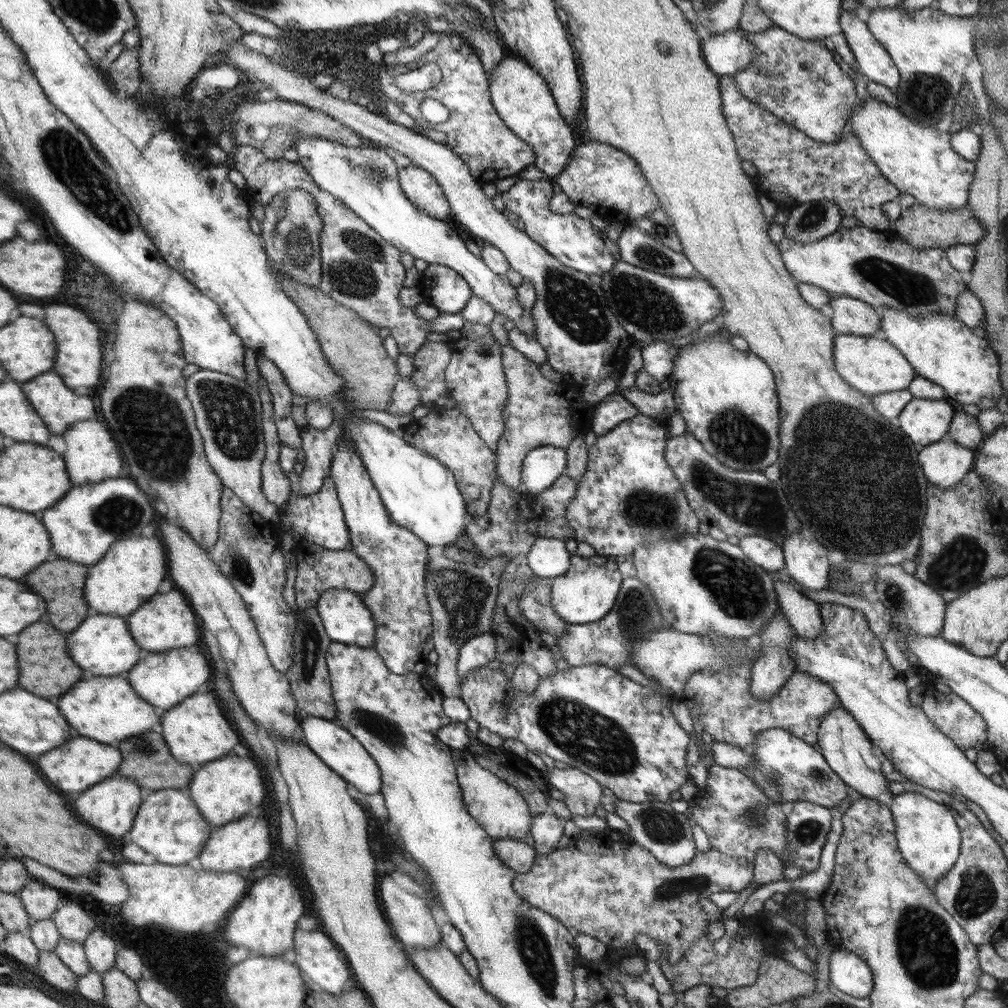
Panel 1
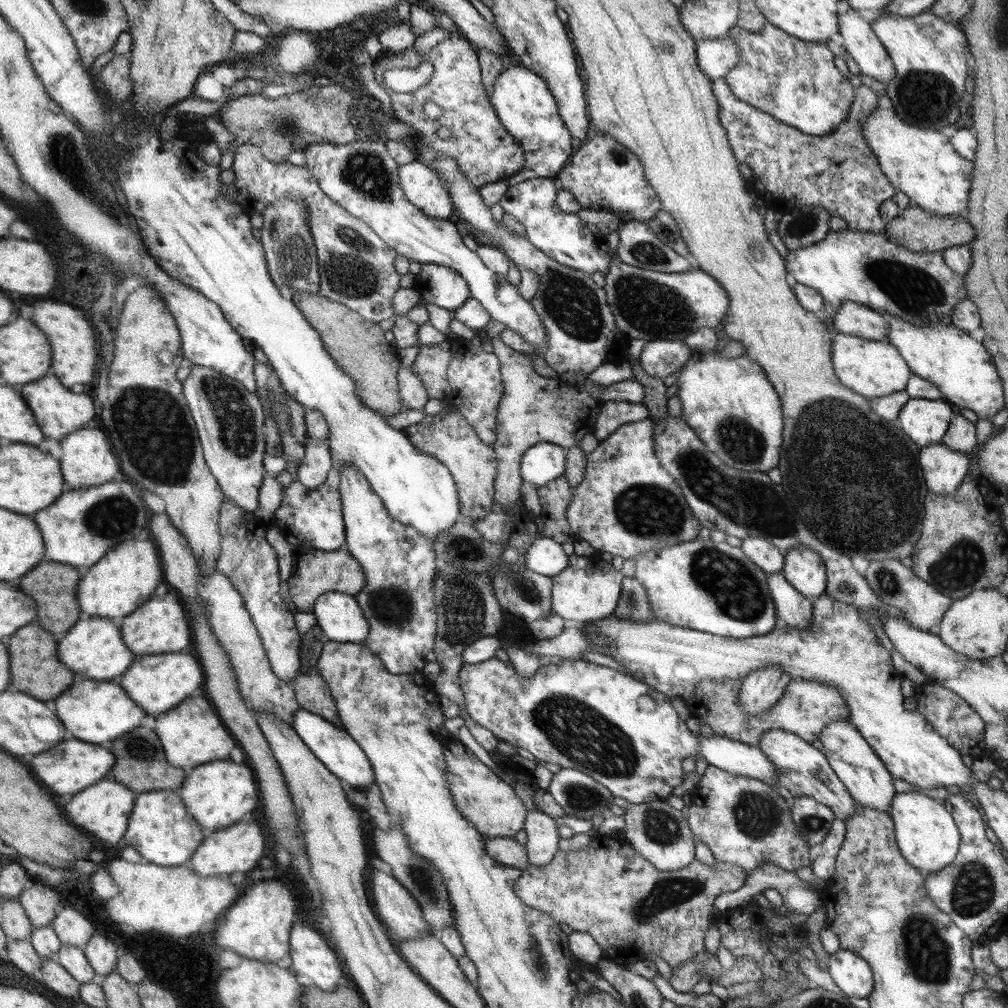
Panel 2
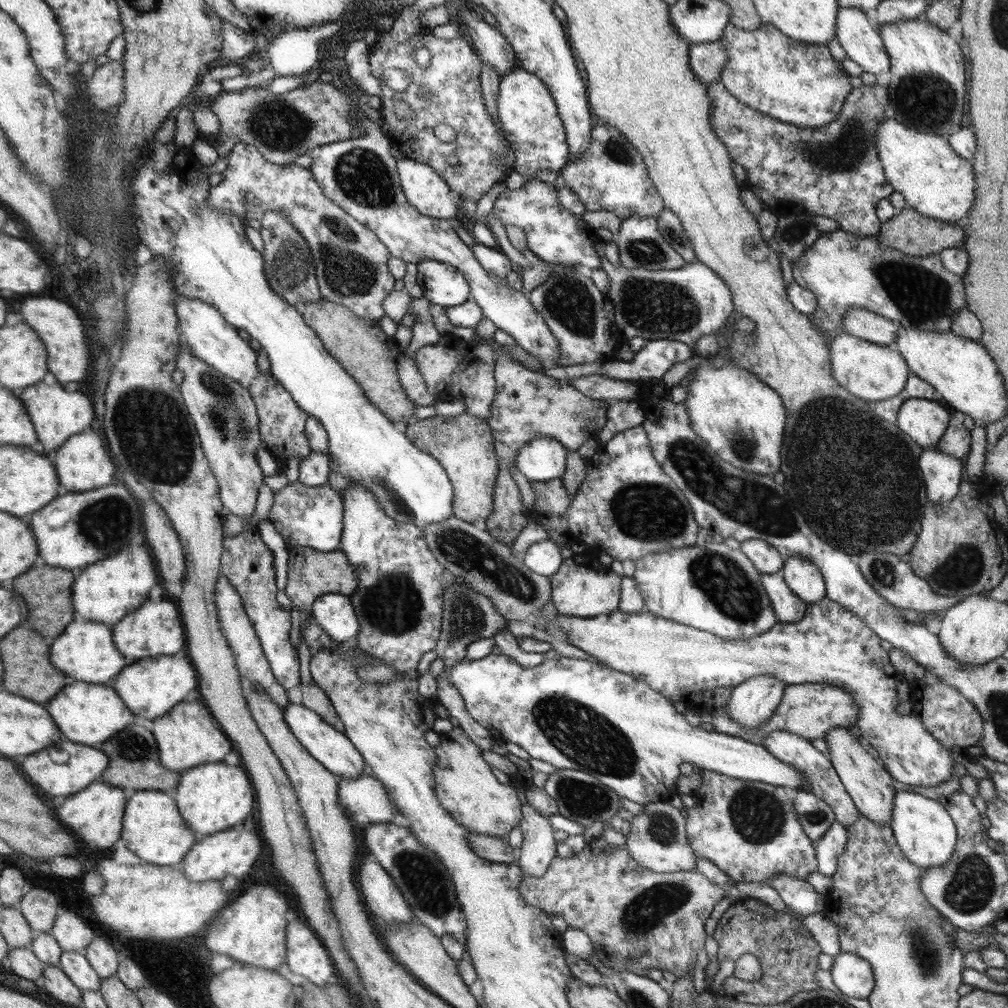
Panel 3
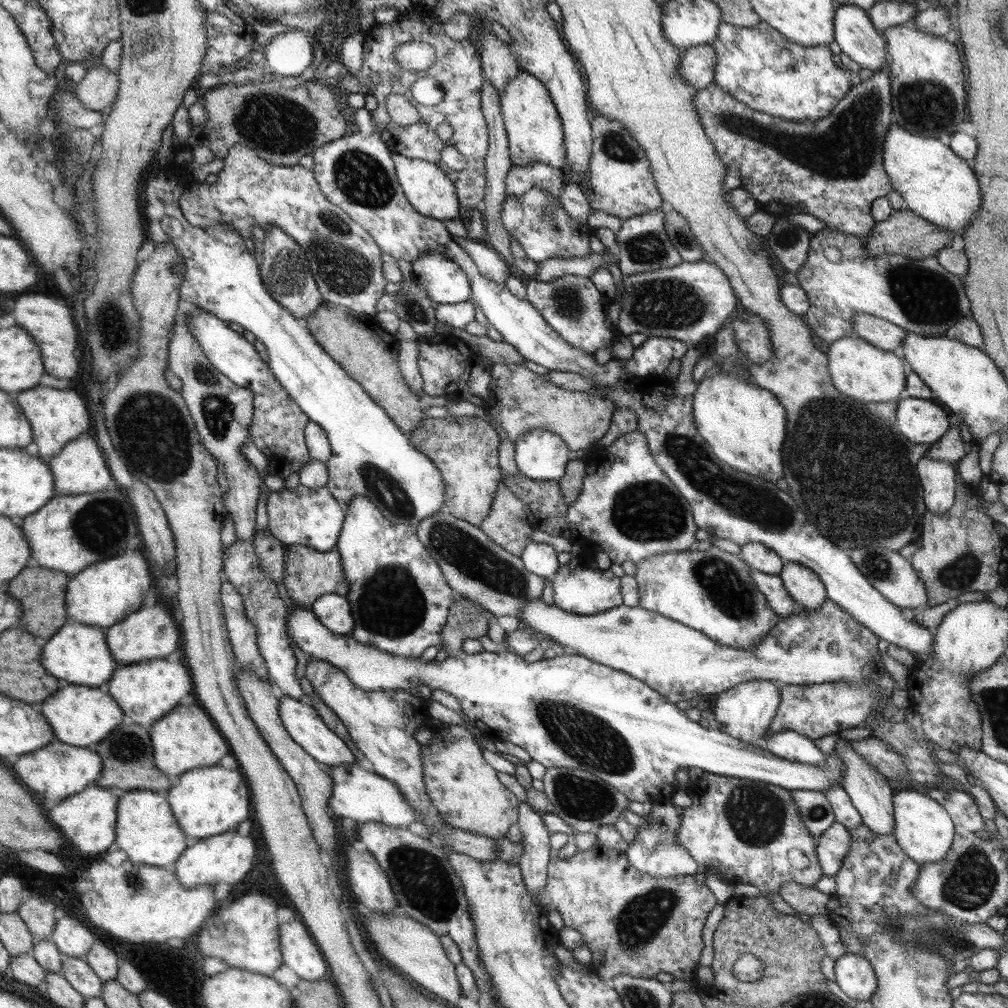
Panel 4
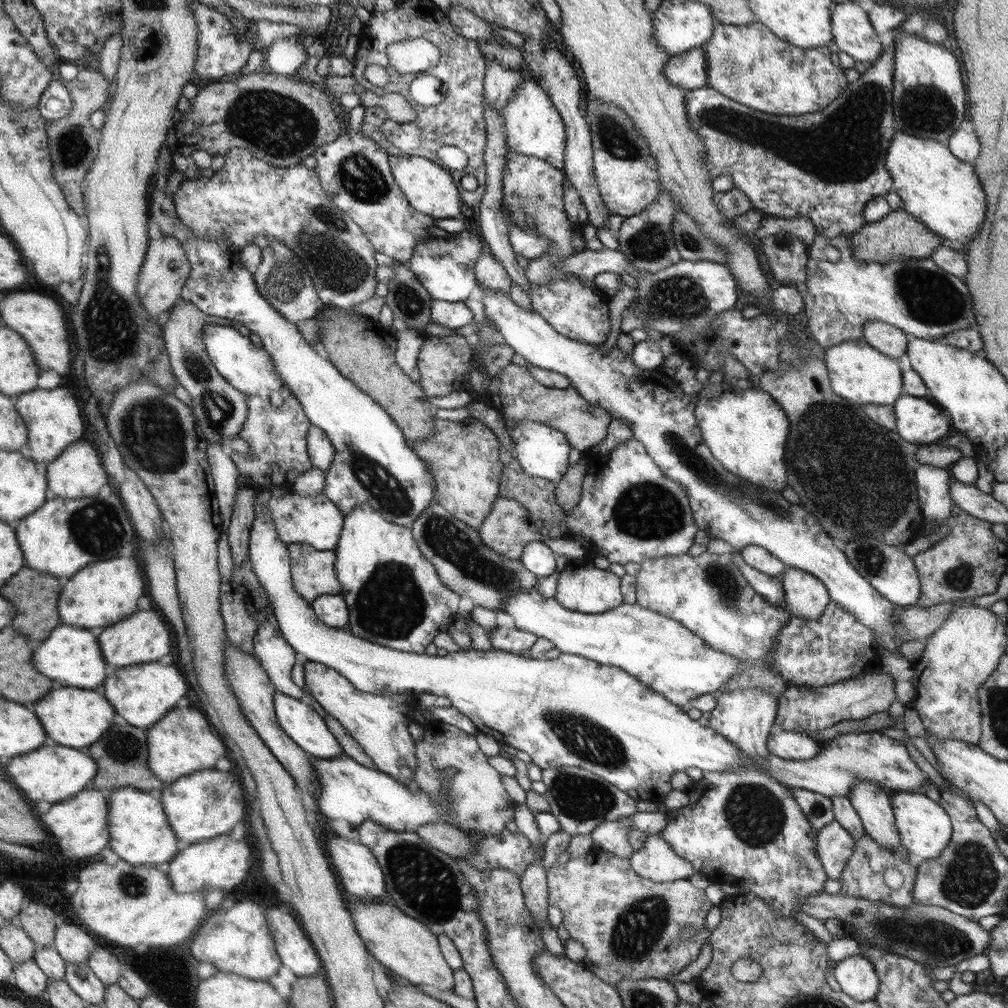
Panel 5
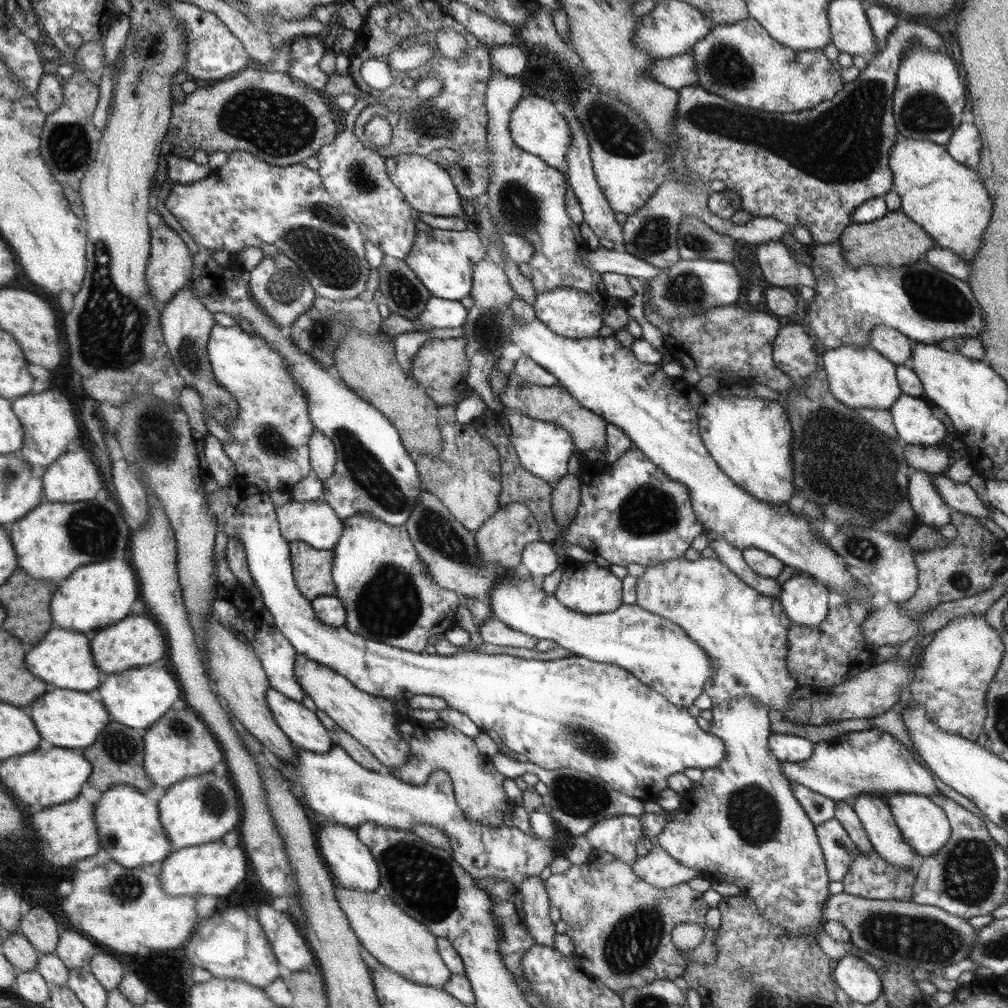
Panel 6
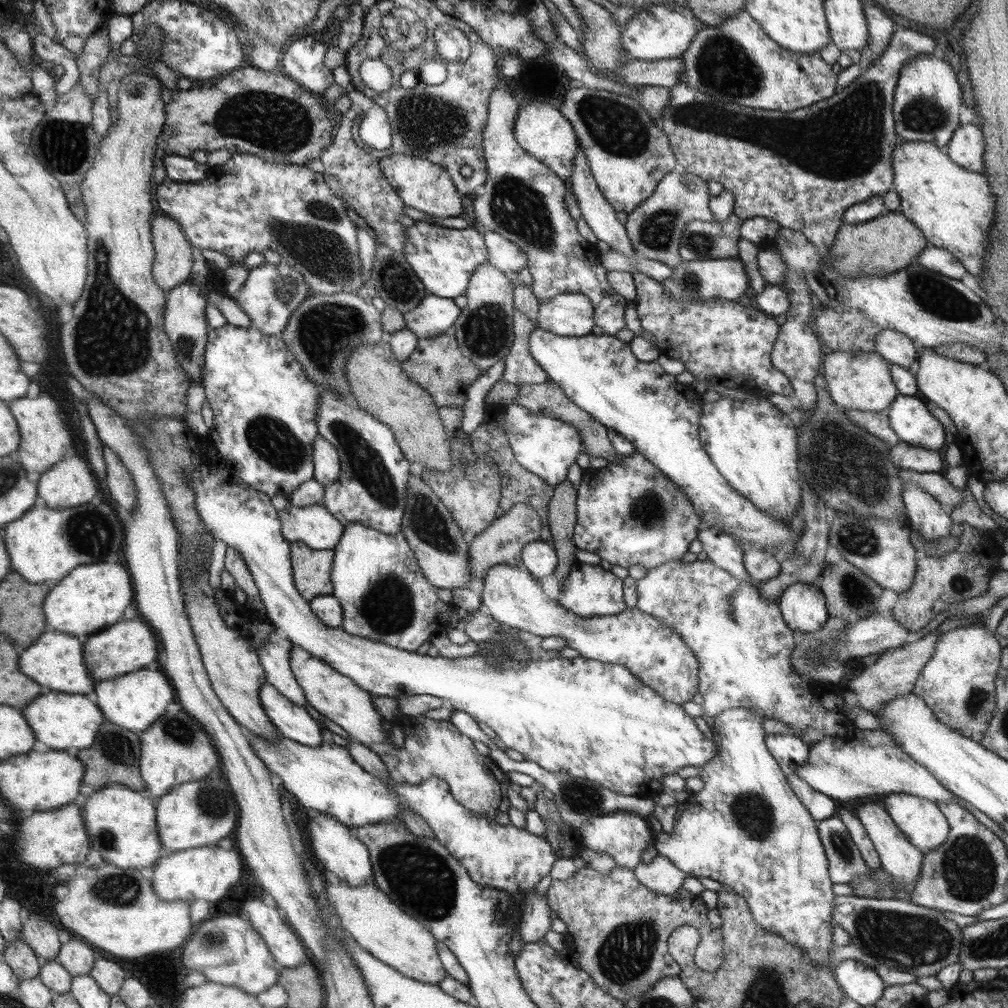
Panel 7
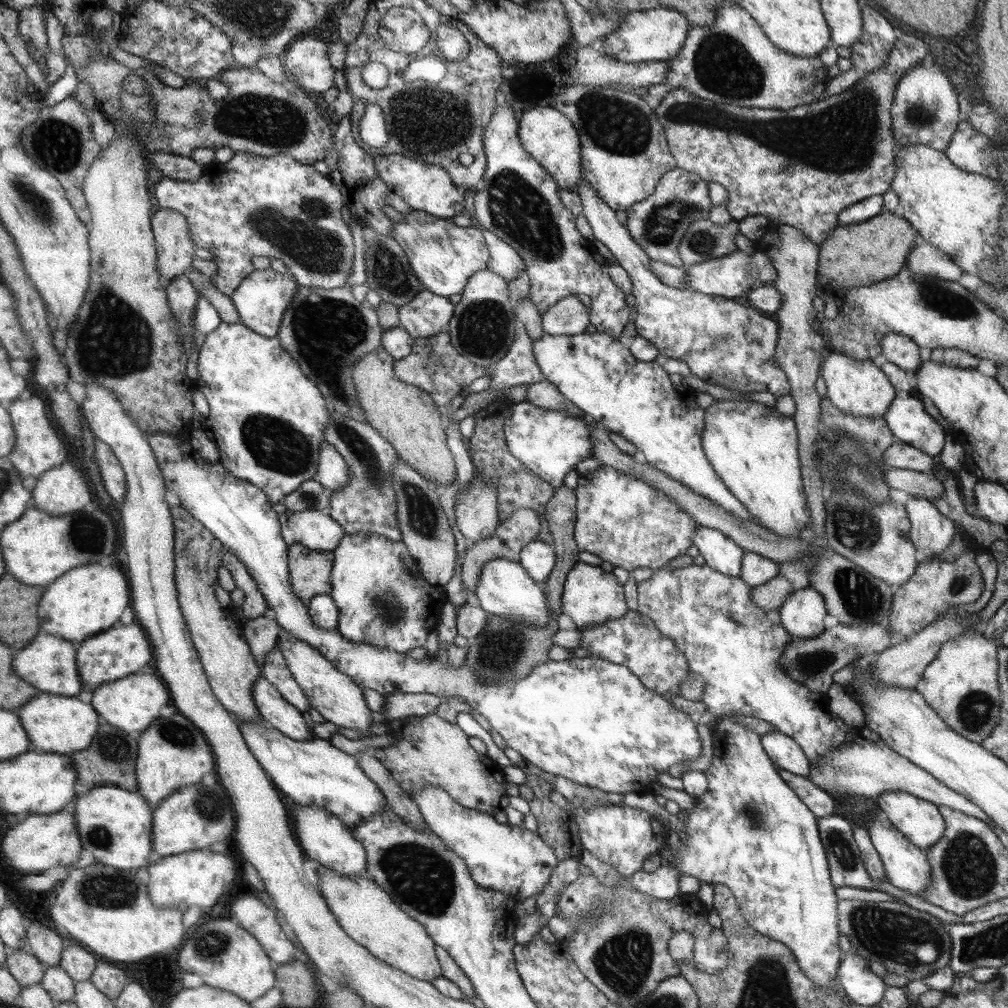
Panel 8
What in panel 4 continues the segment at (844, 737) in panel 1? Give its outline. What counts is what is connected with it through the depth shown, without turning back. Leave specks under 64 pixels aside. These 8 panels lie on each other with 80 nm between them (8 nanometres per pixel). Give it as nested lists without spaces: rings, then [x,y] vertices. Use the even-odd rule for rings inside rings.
[[[839,737],[835,749],[839,752],[839,757],[843,762],[843,789],[858,810],[863,824],[874,834],[893,834],[893,796],[897,791],[897,786],[885,780],[873,766],[870,766],[867,760],[849,745],[849,740]]]

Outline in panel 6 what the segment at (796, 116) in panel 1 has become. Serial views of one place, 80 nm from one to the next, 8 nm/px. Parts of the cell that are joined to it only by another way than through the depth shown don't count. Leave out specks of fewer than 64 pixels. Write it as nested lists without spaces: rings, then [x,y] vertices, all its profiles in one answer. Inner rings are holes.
[[[752,17],[728,23],[713,24],[708,34],[692,47],[696,63],[696,85],[729,102],[767,112],[798,112],[811,109],[820,102],[834,99],[844,88],[841,74],[834,69],[822,49],[794,51],[774,40],[768,31]]]

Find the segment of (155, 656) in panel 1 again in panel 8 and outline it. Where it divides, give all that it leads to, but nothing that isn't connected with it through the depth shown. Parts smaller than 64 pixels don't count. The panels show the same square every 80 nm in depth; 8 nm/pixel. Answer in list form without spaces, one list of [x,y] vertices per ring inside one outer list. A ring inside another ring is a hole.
[[[156,673],[132,674],[120,681],[113,681],[100,685],[92,693],[91,705],[95,707],[101,718],[108,724],[124,730],[124,732],[142,732],[146,730],[152,720],[158,718],[160,708],[170,702],[171,693]]]

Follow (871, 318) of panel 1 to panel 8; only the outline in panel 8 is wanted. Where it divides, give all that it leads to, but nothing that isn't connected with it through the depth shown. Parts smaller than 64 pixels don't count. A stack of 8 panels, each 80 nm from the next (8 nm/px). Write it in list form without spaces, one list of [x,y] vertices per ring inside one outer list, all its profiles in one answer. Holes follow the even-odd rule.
[[[895,333],[886,334],[881,340],[881,347],[886,360],[906,372],[915,373],[921,366],[920,347],[906,336]]]

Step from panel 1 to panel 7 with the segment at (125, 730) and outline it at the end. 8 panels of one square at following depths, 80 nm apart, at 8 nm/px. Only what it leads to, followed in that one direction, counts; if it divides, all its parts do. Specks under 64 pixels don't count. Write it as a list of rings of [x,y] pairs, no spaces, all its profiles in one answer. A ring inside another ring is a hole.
[[[54,690],[44,691],[35,700],[32,706],[24,708],[24,718],[32,722],[31,729],[34,730],[35,739],[38,742],[46,744],[52,750],[68,750],[68,748],[82,750],[92,746],[98,734],[98,728],[105,718],[98,703],[90,701],[84,694],[68,694]]]

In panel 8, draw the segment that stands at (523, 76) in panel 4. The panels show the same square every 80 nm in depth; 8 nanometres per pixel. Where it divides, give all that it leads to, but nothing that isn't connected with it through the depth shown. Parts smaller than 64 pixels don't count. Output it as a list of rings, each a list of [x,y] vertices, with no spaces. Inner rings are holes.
[[[536,106],[524,112],[518,120],[519,139],[523,146],[547,169],[560,188],[576,192],[583,177],[582,140],[578,128],[554,106]]]

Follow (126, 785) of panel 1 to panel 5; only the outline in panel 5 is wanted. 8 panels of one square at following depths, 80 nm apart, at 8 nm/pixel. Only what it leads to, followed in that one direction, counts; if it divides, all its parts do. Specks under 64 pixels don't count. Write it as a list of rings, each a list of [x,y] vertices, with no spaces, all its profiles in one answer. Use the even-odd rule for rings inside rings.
[[[83,790],[67,801],[52,806],[46,814],[40,816],[40,822],[48,834],[51,834],[52,842],[56,844],[60,856],[68,860],[80,860],[100,853],[100,850],[110,844],[107,798],[108,792],[105,790]]]

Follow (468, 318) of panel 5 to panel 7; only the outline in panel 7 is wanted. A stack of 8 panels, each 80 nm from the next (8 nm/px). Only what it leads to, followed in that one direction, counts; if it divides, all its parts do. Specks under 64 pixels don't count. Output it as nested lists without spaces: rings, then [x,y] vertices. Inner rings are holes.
[[[428,294],[416,308],[403,315],[407,329],[418,339],[426,339],[451,332],[460,313],[461,309],[453,299]]]

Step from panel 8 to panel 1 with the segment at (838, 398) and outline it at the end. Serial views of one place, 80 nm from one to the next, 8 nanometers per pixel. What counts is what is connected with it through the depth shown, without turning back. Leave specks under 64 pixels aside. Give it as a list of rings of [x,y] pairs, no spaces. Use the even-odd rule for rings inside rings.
[[[837,334],[833,342],[836,372],[852,387],[866,396],[906,390],[917,372],[902,353],[880,335],[860,337]]]

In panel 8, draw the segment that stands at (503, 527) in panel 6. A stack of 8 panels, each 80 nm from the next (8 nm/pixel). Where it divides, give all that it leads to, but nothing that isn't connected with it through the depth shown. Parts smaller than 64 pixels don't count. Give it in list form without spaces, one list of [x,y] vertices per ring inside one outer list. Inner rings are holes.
[[[531,508],[518,509],[508,520],[501,520],[499,529],[496,533],[488,538],[470,544],[462,560],[462,584],[468,593],[475,593],[479,585],[479,578],[483,574],[484,566],[492,560],[507,559],[512,562],[520,563],[521,553],[528,542],[537,541],[539,531],[541,530],[541,518],[539,514]]]

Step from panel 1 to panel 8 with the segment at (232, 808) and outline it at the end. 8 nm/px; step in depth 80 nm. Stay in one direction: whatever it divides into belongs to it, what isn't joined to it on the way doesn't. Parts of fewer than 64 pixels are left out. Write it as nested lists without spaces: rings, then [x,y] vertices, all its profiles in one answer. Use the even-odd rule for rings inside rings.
[[[200,783],[182,786],[170,797],[166,797],[154,808],[153,843],[158,856],[172,856],[194,850],[204,850],[206,846],[226,840],[234,830],[233,802],[222,784],[204,788]]]

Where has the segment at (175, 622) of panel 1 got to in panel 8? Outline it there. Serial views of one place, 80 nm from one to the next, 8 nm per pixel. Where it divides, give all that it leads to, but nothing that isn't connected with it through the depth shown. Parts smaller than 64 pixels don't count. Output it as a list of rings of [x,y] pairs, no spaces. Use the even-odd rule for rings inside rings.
[[[138,622],[130,625],[121,624],[98,633],[86,641],[77,644],[77,659],[80,676],[83,678],[83,690],[98,689],[104,683],[120,681],[134,672],[139,673],[142,666],[146,666],[152,660],[151,641],[146,631]]]

